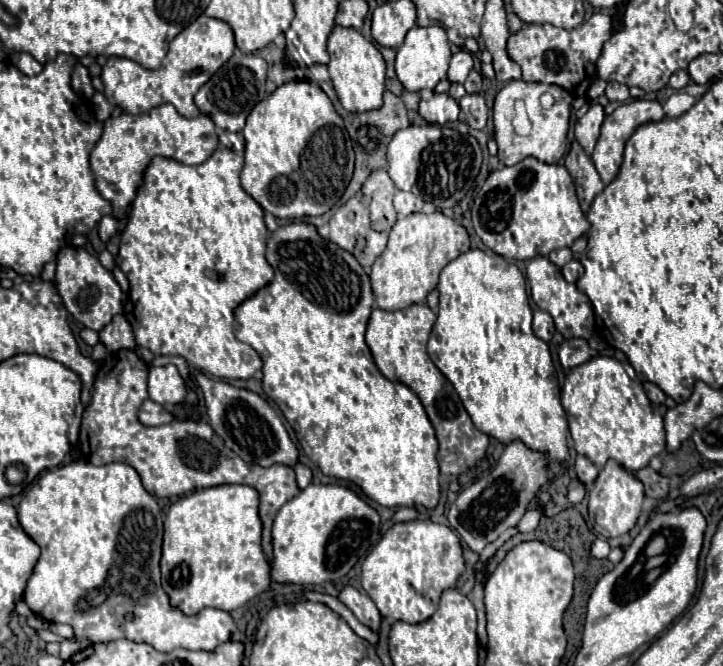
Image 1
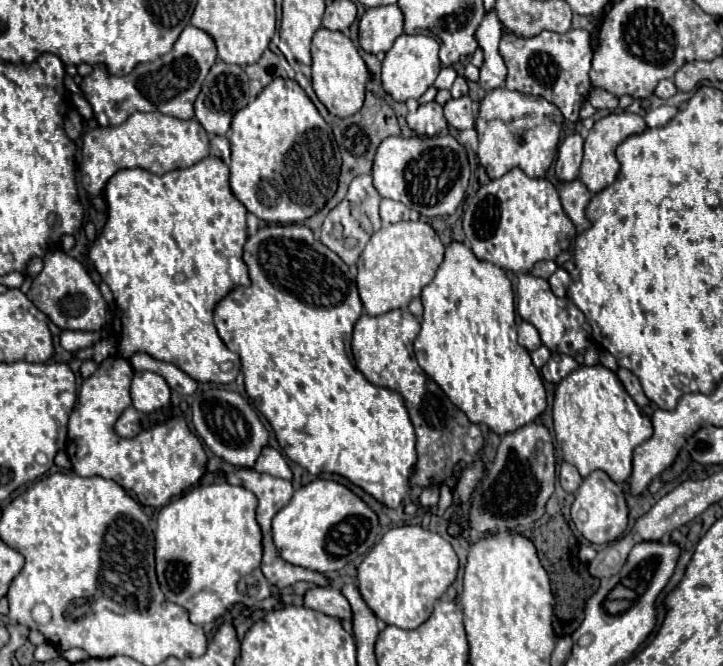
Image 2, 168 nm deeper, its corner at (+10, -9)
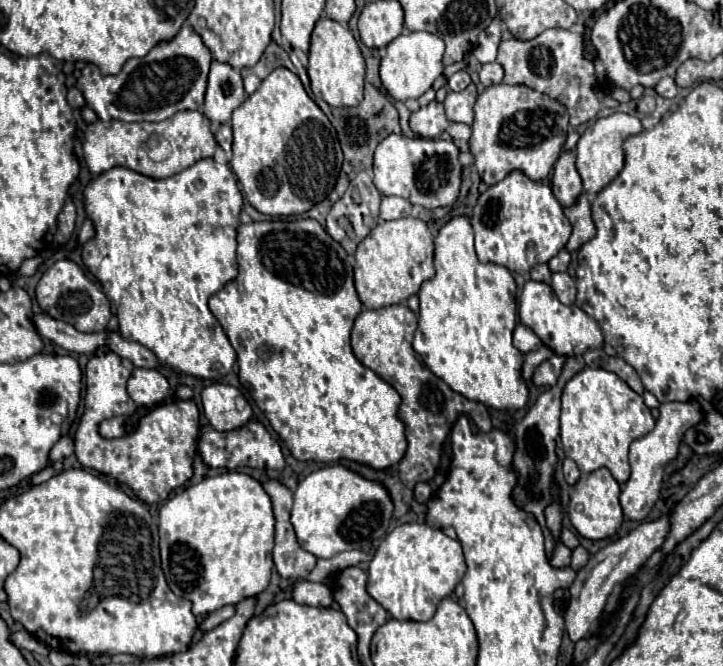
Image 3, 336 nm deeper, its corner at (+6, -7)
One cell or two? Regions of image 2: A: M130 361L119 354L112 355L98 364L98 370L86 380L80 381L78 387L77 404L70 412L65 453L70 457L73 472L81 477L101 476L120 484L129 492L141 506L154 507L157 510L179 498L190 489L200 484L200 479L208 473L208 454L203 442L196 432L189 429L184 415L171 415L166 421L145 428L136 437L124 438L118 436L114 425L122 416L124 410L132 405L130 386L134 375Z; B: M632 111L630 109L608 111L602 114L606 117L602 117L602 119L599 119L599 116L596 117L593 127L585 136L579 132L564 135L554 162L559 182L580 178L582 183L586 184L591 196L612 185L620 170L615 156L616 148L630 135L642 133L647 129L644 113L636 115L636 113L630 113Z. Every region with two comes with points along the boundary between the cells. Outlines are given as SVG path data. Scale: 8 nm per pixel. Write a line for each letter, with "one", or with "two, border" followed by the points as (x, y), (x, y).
A: one
B: two, border (584, 136), (582, 159), (578, 170), (579, 177)

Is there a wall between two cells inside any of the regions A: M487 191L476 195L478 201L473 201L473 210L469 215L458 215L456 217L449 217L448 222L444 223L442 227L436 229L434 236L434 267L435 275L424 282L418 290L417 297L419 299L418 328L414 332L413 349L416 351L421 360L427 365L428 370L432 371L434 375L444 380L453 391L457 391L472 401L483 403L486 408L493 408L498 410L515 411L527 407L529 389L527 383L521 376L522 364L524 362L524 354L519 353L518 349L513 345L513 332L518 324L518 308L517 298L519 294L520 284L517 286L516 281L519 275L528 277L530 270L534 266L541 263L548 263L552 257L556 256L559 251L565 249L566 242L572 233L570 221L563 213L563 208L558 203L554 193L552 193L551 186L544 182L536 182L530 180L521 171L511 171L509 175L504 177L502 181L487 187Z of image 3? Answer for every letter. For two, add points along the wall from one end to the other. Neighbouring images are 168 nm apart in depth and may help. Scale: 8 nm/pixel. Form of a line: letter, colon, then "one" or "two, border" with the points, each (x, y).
A: two, border (469, 214), (473, 247), (477, 258), (482, 262), (493, 262), (505, 266), (516, 277)

